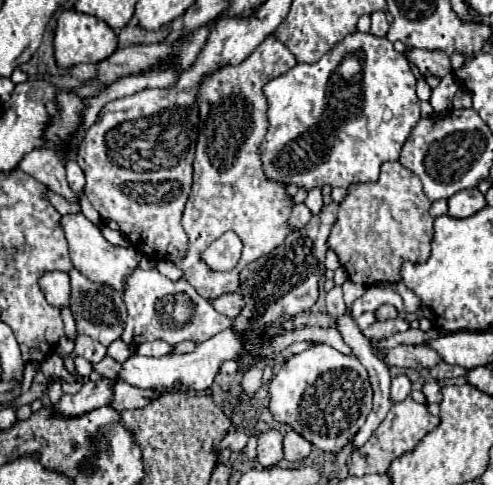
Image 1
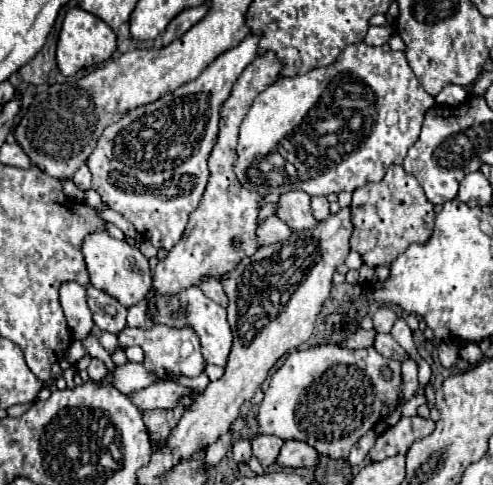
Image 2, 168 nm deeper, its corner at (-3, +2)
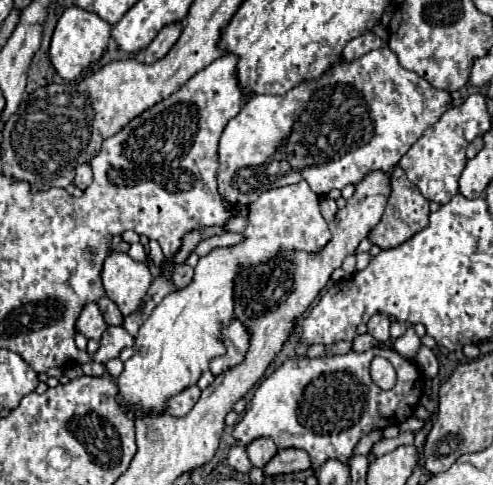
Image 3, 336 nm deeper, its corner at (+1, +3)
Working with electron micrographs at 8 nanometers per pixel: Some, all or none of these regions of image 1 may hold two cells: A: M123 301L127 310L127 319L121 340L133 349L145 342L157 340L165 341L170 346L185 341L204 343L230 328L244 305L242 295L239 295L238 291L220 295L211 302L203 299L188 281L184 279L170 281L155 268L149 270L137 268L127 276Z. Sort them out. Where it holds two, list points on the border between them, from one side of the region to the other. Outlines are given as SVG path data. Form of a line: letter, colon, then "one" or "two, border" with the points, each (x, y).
A: two, border (212, 302), (211, 304), (220, 313), (225, 314), (232, 320)

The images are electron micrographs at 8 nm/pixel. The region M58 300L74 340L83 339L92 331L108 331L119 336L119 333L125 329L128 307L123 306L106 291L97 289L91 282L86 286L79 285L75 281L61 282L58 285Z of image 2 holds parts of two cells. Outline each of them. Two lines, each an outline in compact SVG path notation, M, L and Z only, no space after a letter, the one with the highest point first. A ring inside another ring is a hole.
M75 281L61 282L58 300L74 340L83 339L95 331L91 310L87 306L86 286Z
M91 282L86 285L86 300L91 310L95 331L108 331L119 336L126 326L128 307L123 306L106 291L97 289Z

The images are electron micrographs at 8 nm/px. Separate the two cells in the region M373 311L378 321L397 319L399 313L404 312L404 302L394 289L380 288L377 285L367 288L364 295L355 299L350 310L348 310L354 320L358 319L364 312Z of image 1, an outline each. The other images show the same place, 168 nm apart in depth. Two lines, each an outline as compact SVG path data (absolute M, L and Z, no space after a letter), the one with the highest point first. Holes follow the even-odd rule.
M379 285L367 288L367 291L364 292L362 297L354 300L348 312L355 320L358 319L362 313L373 312L375 309L378 309L380 305L386 303L392 304L399 313L404 312L404 302L400 298L400 295L398 295L394 289L380 288Z
M383 304L378 307L378 309L375 309L375 316L376 320L378 321L388 321L390 319L397 319L399 317L399 312L395 309L392 304Z

